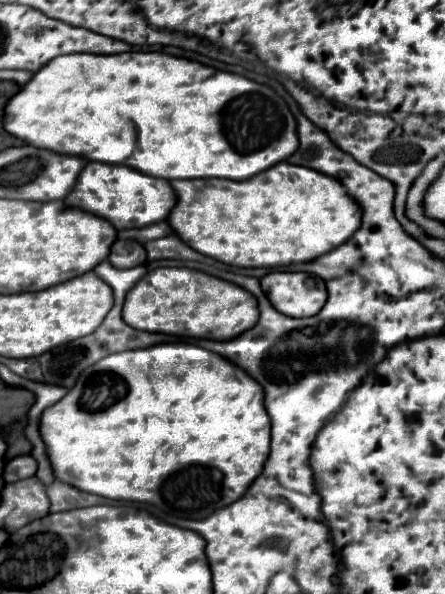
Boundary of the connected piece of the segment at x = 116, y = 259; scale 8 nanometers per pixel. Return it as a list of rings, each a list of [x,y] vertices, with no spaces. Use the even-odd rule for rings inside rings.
[[[116,240],[112,244],[108,262],[120,270],[126,268],[134,268],[134,266],[142,266],[146,264],[146,254],[144,254],[144,246],[134,242],[134,240]]]

